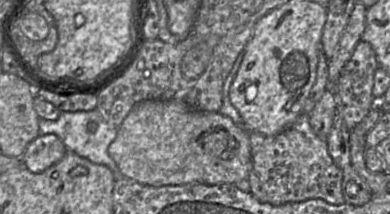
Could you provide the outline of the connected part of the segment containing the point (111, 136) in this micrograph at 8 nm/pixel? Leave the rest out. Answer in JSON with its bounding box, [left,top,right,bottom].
[39,108,127,180]

